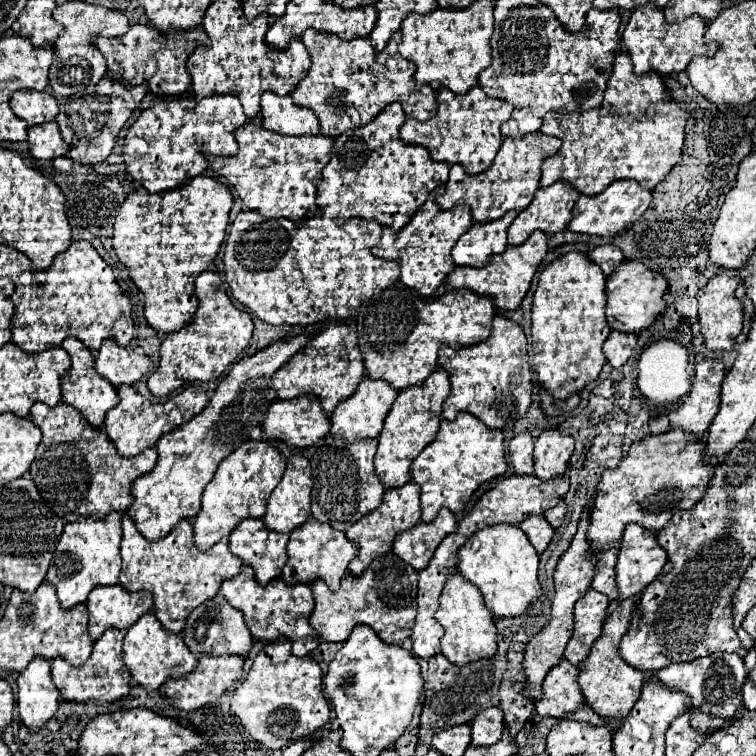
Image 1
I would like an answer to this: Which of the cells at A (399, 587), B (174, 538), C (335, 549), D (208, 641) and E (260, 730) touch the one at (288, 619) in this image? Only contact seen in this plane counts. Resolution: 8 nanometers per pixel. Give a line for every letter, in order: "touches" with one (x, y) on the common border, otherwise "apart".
A: touches (311, 611)
B: touches (229, 578)
C: touches (293, 583)
D: touches (239, 611)
E: touches (290, 646)

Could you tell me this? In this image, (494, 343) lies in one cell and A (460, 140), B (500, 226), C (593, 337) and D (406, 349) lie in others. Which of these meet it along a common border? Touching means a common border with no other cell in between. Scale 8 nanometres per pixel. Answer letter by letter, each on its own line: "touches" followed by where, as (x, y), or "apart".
A: apart
B: apart
C: touches (529, 355)
D: touches (464, 345)

